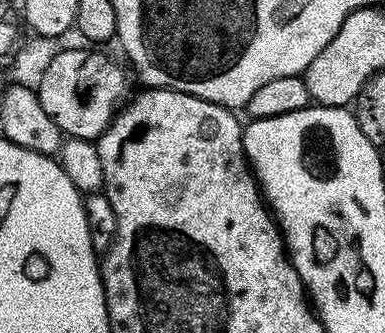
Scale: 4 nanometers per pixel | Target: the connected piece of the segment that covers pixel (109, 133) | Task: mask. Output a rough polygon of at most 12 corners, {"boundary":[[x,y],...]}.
{"boundary":[[147,88],[95,144],[113,236],[280,236],[234,111]]}

